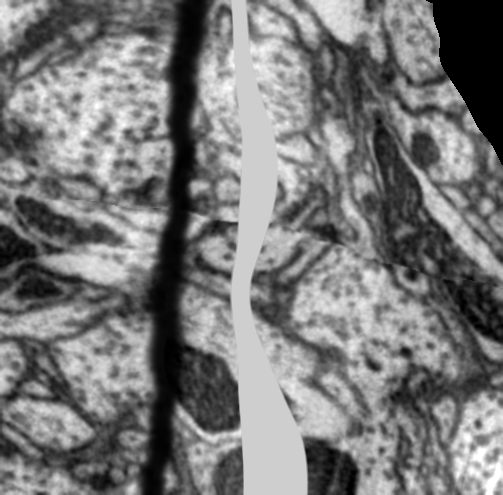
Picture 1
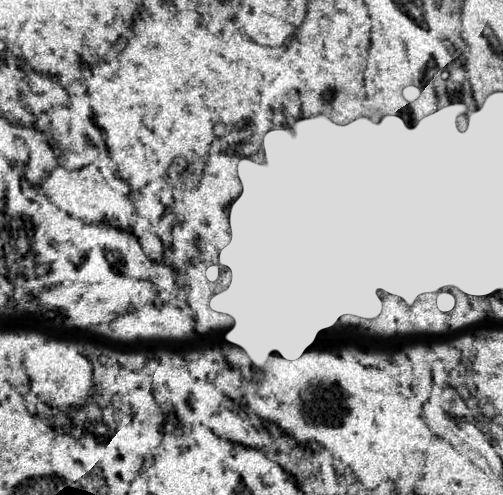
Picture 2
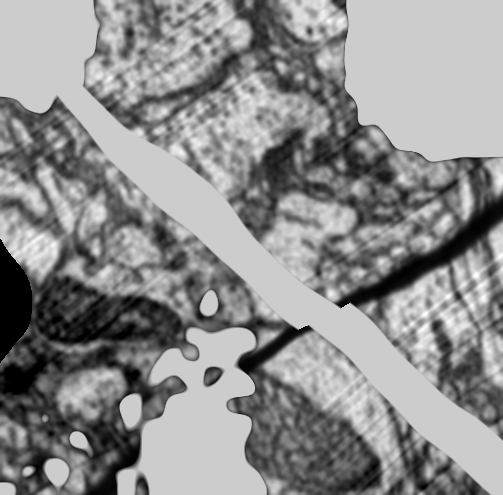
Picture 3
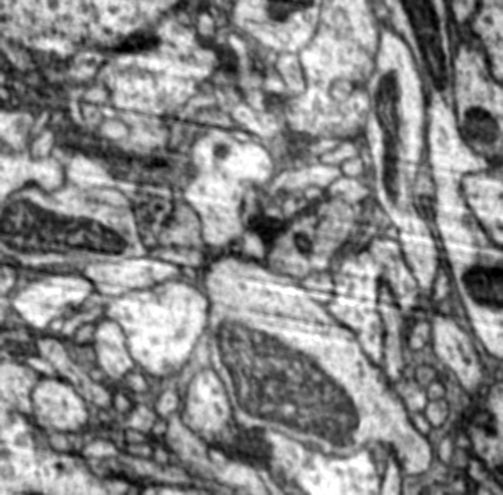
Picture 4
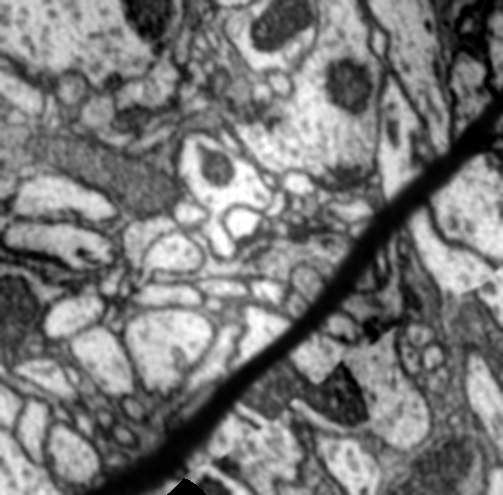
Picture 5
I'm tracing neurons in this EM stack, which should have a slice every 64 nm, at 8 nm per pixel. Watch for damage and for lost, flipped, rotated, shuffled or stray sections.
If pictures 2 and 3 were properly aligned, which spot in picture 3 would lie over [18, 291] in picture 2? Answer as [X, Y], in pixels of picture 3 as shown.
[67, 348]

